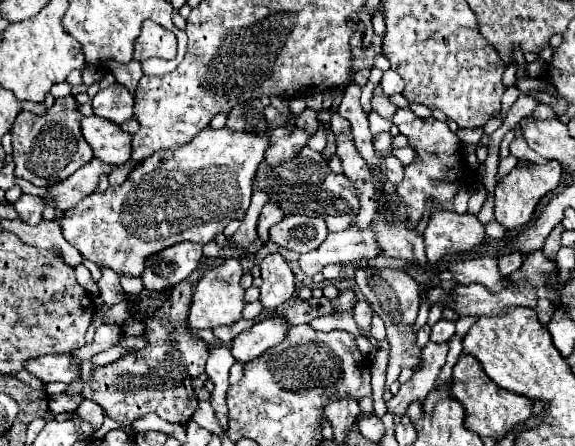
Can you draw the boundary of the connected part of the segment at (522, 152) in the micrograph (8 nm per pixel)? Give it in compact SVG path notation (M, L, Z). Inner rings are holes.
M521 136L515 138L509 146L510 152L512 155L517 157L518 159L526 159L533 163L545 165L551 161L550 159L545 159L535 153L532 149L529 148L525 139Z

